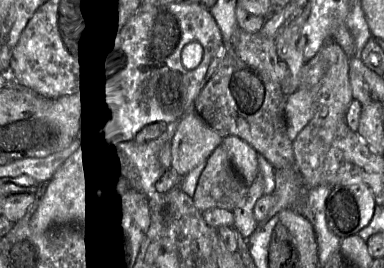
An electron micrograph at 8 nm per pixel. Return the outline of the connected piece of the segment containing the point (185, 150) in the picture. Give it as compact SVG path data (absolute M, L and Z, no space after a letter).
M194 111L180 120L172 139L171 168L186 176L200 163L206 163L211 153L222 144L223 137L211 129Z

